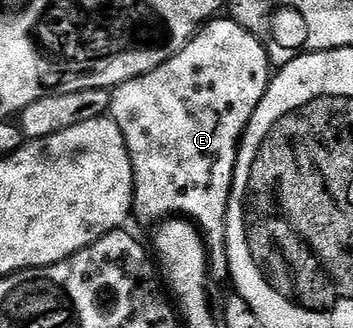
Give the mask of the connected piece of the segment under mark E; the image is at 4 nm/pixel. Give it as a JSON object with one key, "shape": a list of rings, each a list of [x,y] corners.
{"shape":[[[213,18],[201,27],[200,31],[188,41],[184,48],[177,48],[169,55],[162,66],[150,70],[150,74],[142,74],[133,80],[126,80],[123,84],[117,84],[111,89],[112,107],[110,115],[113,122],[122,130],[122,138],[126,142],[126,150],[130,154],[132,173],[134,174],[134,190],[132,191],[132,211],[135,219],[140,219],[144,224],[155,225],[157,222],[164,222],[172,217],[187,218],[194,222],[196,228],[206,237],[206,244],[209,249],[223,253],[226,248],[226,221],[228,219],[228,199],[232,193],[232,179],[236,169],[236,154],[240,151],[240,138],[244,135],[250,118],[262,102],[262,98],[268,89],[270,79],[270,61],[268,51],[262,46],[262,42],[254,34],[250,34],[237,20],[231,18]]]}

